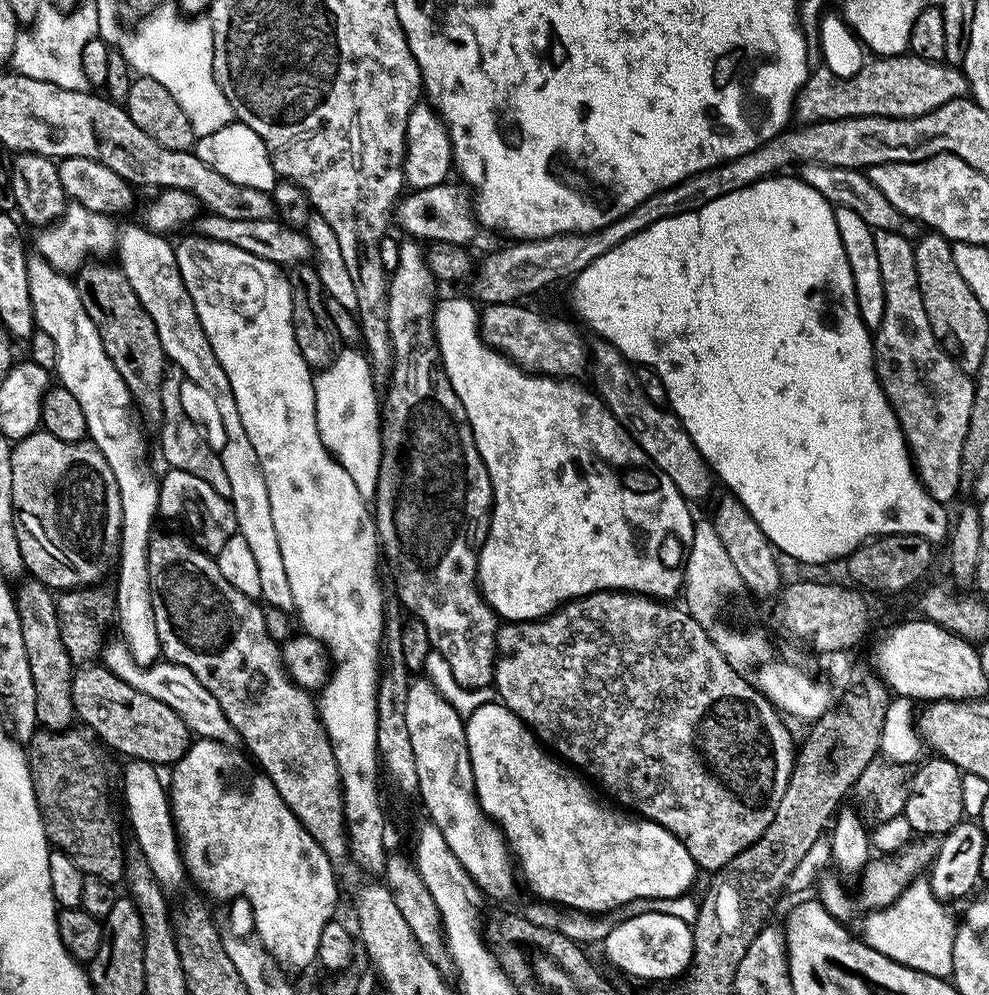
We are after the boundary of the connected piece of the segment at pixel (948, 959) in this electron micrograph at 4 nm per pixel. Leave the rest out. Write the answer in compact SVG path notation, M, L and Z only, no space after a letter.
M922 876L916 877L891 906L869 913L862 938L872 949L900 965L947 979L953 970L954 938L958 930L957 917L954 918L947 908L933 894L929 881Z

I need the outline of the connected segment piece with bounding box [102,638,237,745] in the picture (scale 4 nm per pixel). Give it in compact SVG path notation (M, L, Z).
M109 639L105 643L102 649L102 664L118 679L128 683L135 690L144 691L151 698L164 702L166 706L175 708L184 717L185 723L194 729L197 737L211 738L226 745L231 745L237 739L236 731L222 714L222 706L218 698L214 698L214 694L210 694L210 690L206 690L206 686L202 686L202 682L198 682L198 678L194 678L192 672L186 670L186 666L167 662L157 662L147 666L136 664L123 639L115 639Z

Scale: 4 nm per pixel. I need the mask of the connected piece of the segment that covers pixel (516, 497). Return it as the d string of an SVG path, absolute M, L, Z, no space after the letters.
M467 295L452 296L449 300L441 299L437 303L434 319L436 321L436 341L440 347L440 361L446 370L446 378L450 378L450 386L454 386L454 394L458 394L458 402L466 410L466 418L472 427L474 442L478 446L478 454L488 471L492 483L492 521L488 527L488 537L480 551L476 582L480 585L480 595L492 607L492 611L504 622L535 620L555 612L561 604L576 600L579 596L588 596L592 592L638 592L641 596L653 598L672 598L684 586L684 563L688 558L688 548L692 545L692 526L694 517L689 501L670 482L665 472L657 472L652 467L648 456L631 439L628 431L618 423L614 414L605 406L595 391L586 389L572 378L555 376L538 376L524 371L513 364L508 357L495 352L480 337L480 313L477 305Z

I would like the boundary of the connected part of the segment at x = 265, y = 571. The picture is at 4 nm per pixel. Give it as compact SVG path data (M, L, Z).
M132 224L129 228L121 227L115 250L115 255L120 256L118 267L129 279L146 314L150 314L158 330L165 357L171 363L173 360L181 368L179 371L185 377L188 375L212 399L212 404L216 407L216 416L224 427L224 448L219 449L220 461L226 470L226 478L230 478L230 499L236 515L236 531L239 536L246 538L246 546L250 546L254 563L258 566L258 578L262 586L259 599L269 609L288 610L292 608L290 578L286 578L286 562L282 562L282 550L278 546L278 534L274 530L274 514L270 514L270 494L266 490L264 475L260 473L254 446L250 446L246 426L242 426L236 399L230 390L230 378L226 378L226 370L222 370L218 358L214 358L214 350L202 330L202 322L198 322L198 314L182 282L173 241L168 240L171 239L165 238L161 233L150 232L138 224Z

